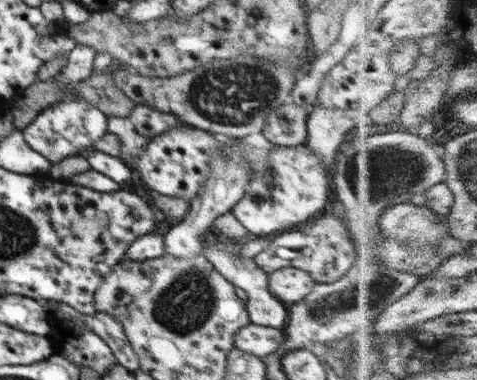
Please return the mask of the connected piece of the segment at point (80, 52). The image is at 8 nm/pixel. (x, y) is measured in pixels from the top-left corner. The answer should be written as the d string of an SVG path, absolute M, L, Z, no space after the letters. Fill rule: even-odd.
M76 44L68 53L67 65L61 69L56 80L63 84L77 84L79 80L85 80L93 72L94 57L93 47L85 44Z

